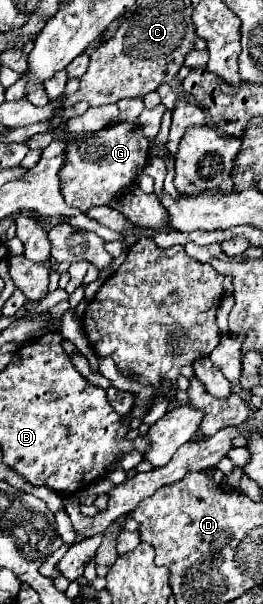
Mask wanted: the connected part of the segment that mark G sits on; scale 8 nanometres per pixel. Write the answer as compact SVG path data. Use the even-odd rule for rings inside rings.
M117 122L99 132L79 134L69 140L67 162L59 170L61 194L65 202L83 214L95 206L109 204L121 190L133 186L149 160L151 142L139 126Z

